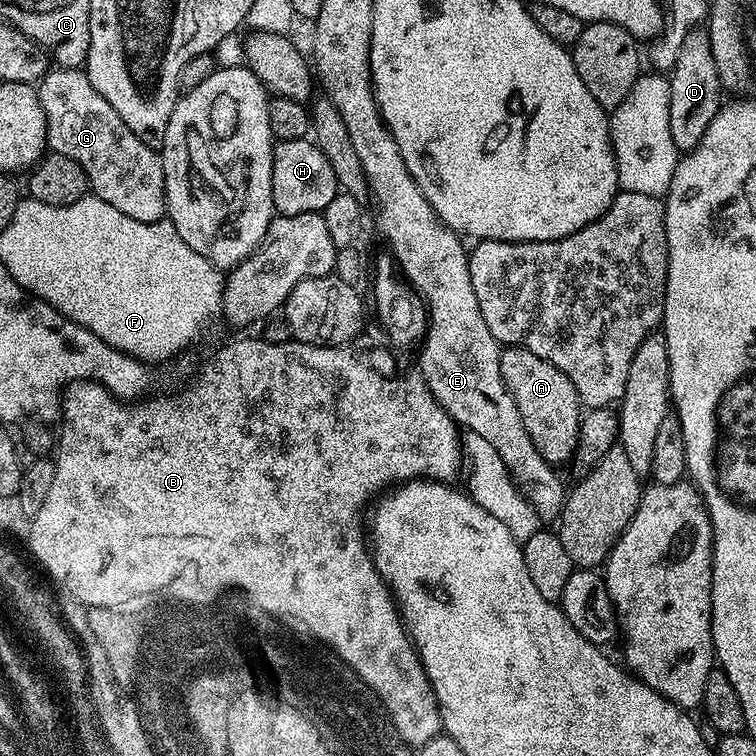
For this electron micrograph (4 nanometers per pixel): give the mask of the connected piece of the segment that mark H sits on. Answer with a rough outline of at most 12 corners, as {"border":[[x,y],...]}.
{"border":[[311,139],[272,145],[272,206],[323,213],[338,191]]}

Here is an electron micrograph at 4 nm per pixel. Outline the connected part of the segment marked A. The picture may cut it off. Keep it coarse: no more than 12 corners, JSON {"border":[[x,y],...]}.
{"border":[[501,351],[504,385],[547,464],[576,449],[580,396],[558,366]]}

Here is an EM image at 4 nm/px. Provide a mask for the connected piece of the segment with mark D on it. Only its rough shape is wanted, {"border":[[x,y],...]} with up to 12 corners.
{"border":[[703,27],[686,34],[670,86],[677,153],[702,142],[722,107]]}

